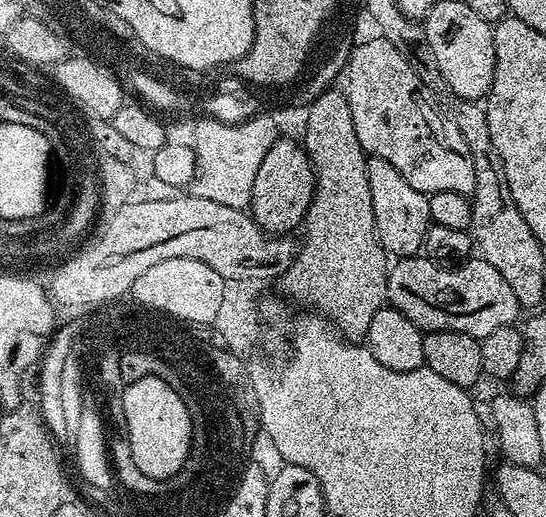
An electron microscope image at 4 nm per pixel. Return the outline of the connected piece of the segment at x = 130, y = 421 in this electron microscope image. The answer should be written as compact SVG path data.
M153 376L128 381L123 389L125 393L119 396L125 428L123 432L131 444L135 466L152 480L171 478L187 462L192 448L192 415L183 398L162 378Z

